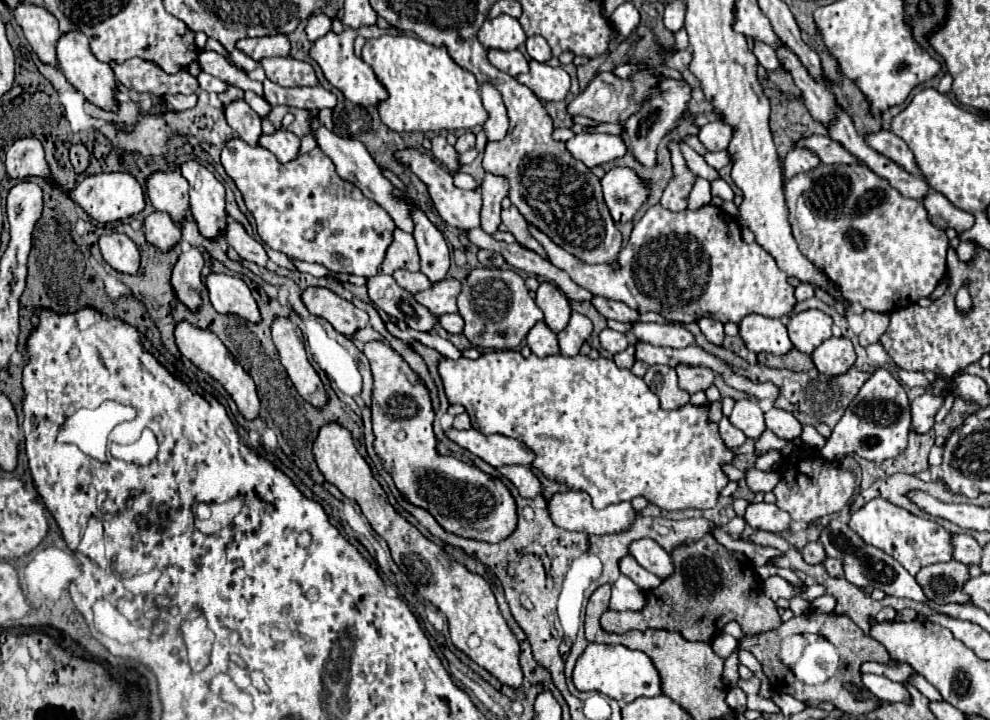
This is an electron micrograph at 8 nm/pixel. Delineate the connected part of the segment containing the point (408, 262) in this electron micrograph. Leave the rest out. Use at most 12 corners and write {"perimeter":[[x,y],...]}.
{"perimeter":[[396,228],[380,266],[382,274],[400,268],[416,272],[414,236]]}

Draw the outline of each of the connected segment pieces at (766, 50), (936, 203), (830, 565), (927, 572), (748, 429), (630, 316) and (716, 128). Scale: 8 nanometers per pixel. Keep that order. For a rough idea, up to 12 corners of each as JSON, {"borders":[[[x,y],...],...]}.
{"borders":[[[754,40],[754,56],[766,70],[780,66],[776,52]],[[930,190],[922,202],[928,220],[958,234],[972,228],[974,216],[954,208]],[[826,557],[823,561],[828,574],[844,577],[840,560]],[[930,564],[916,574],[938,604],[968,602],[962,584],[968,566]],[[738,400],[730,422],[748,438],[766,430],[764,412],[754,400]],[[592,296],[592,306],[620,322],[638,318],[638,312],[618,300]],[[722,122],[700,128],[700,142],[710,152],[728,148],[730,128]]]}

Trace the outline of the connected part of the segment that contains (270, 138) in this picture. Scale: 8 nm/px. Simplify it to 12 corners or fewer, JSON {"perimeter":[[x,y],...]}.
{"perimeter":[[287,113],[282,128],[262,134],[260,146],[280,162],[294,160],[300,138],[286,129],[293,120]]}

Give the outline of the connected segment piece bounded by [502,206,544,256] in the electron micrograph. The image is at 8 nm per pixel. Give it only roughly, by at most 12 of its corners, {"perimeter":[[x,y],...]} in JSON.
{"perimeter":[[516,206],[502,210],[502,224],[522,246],[544,256]]}

